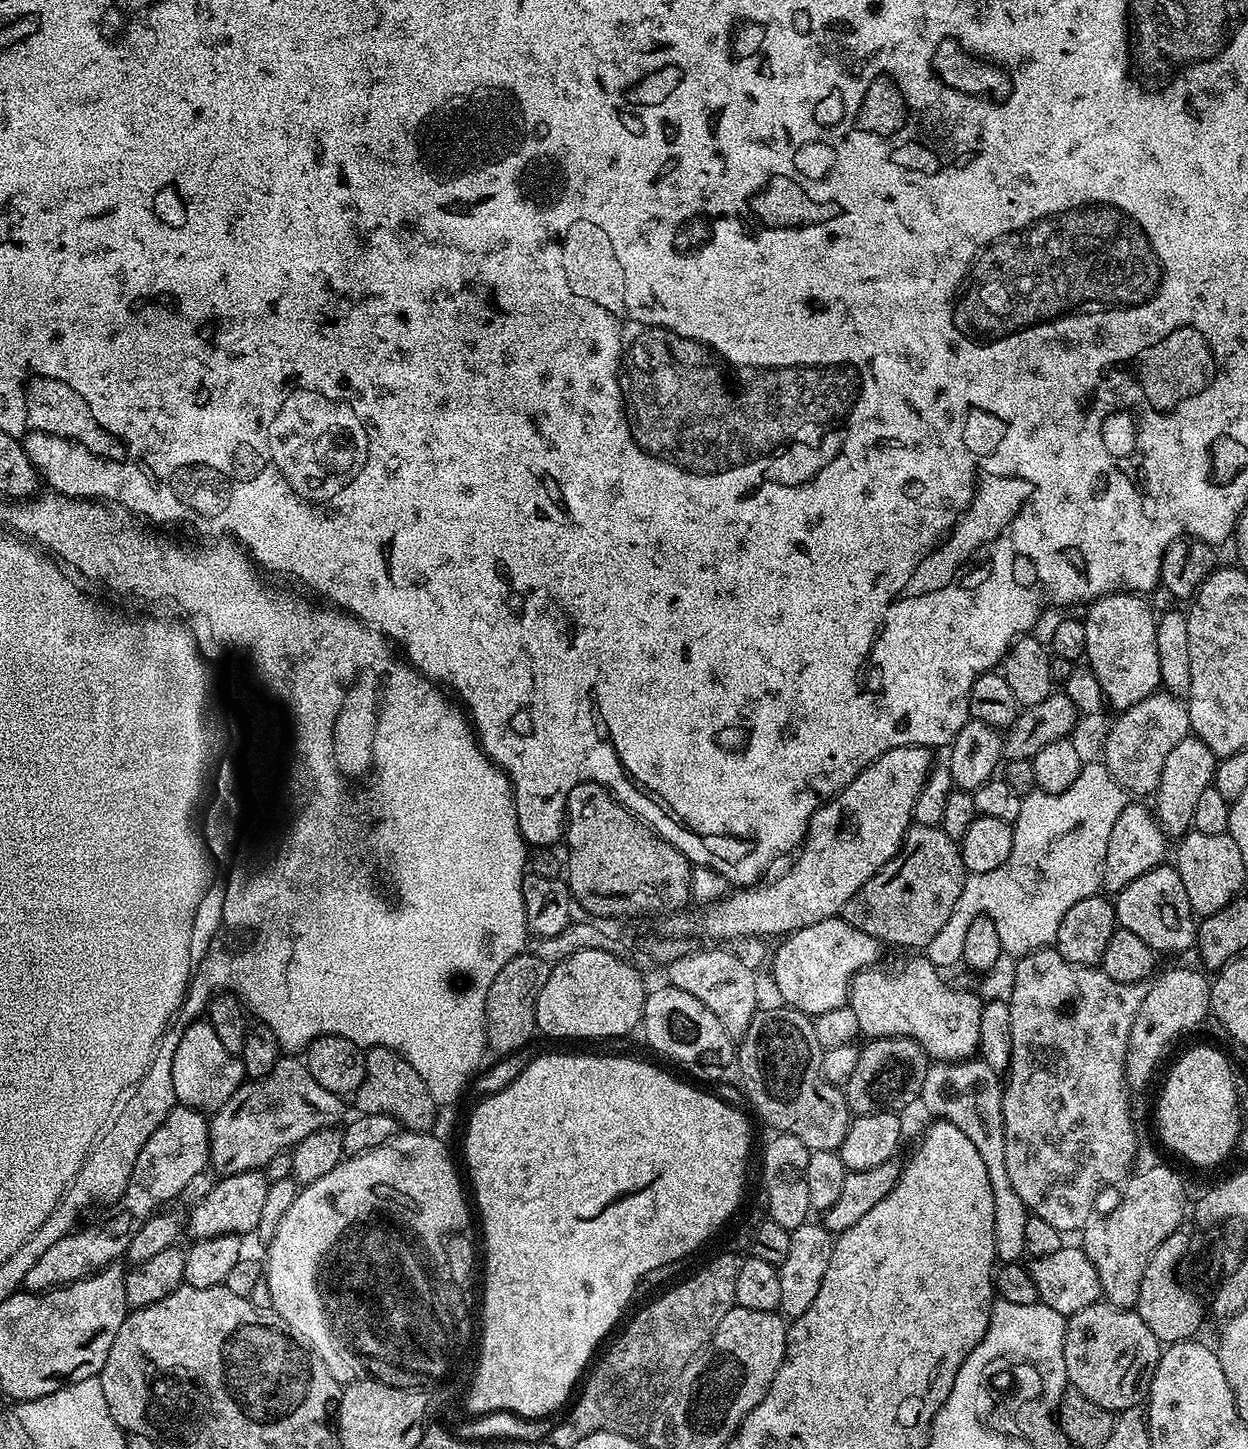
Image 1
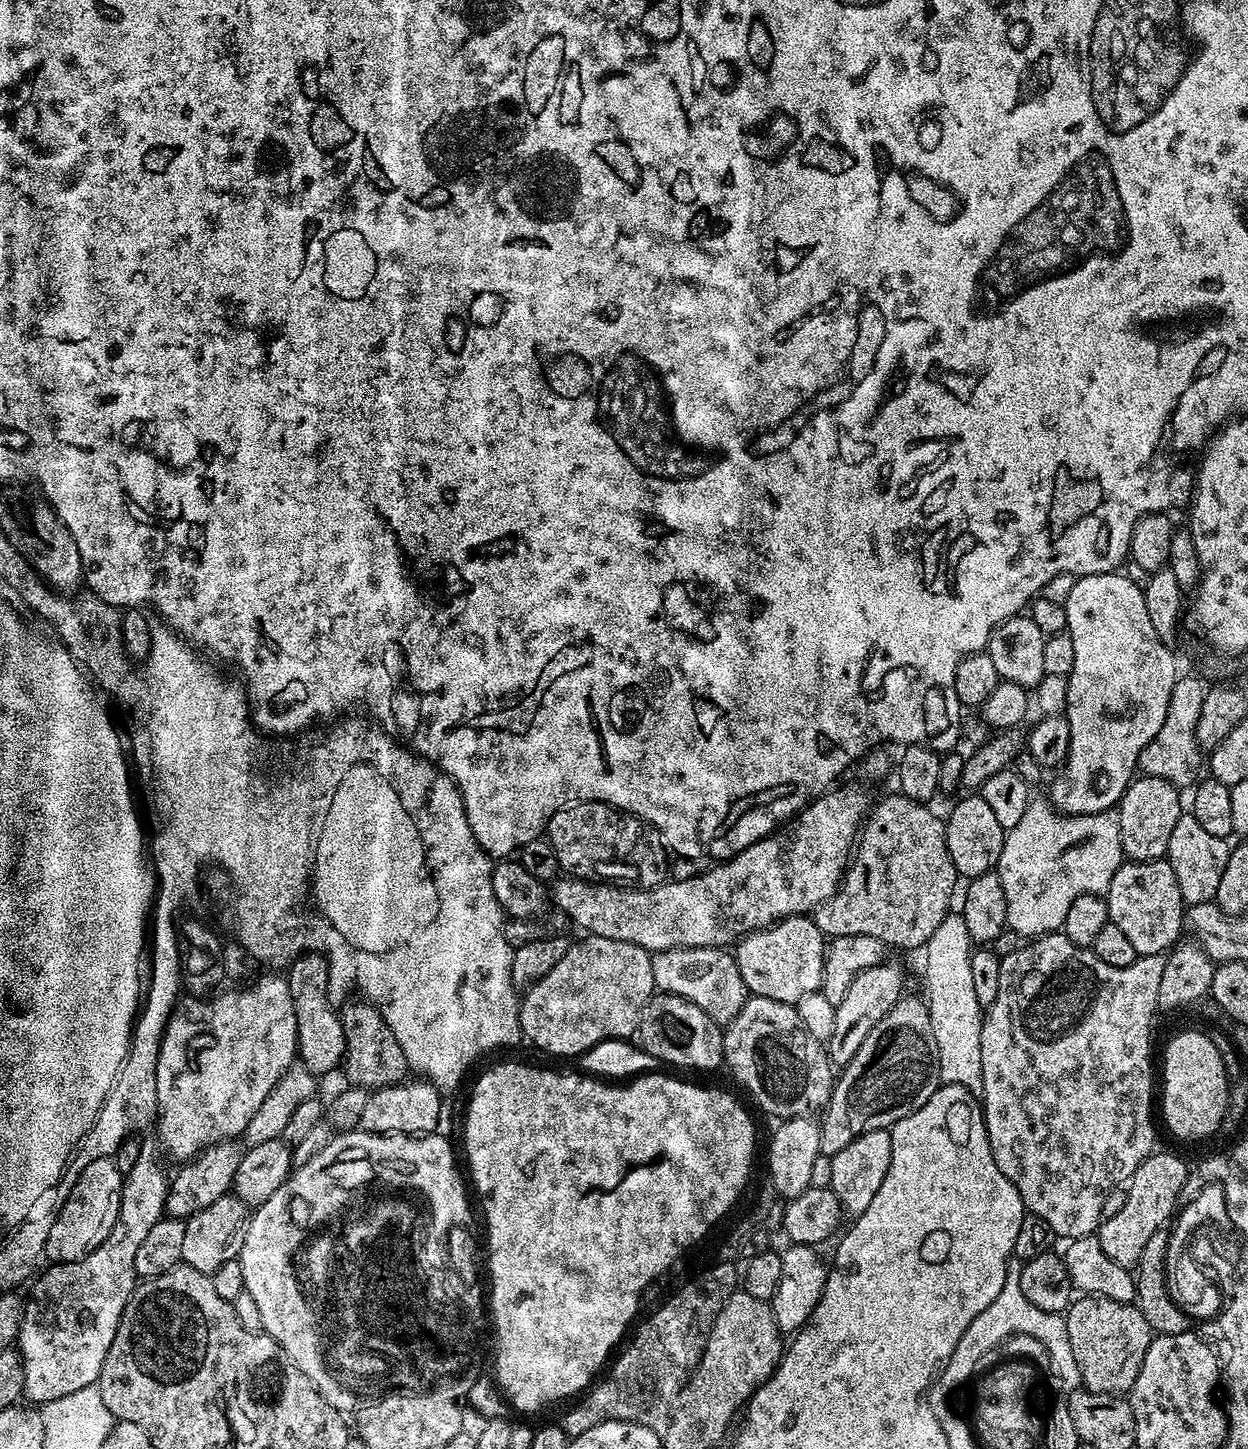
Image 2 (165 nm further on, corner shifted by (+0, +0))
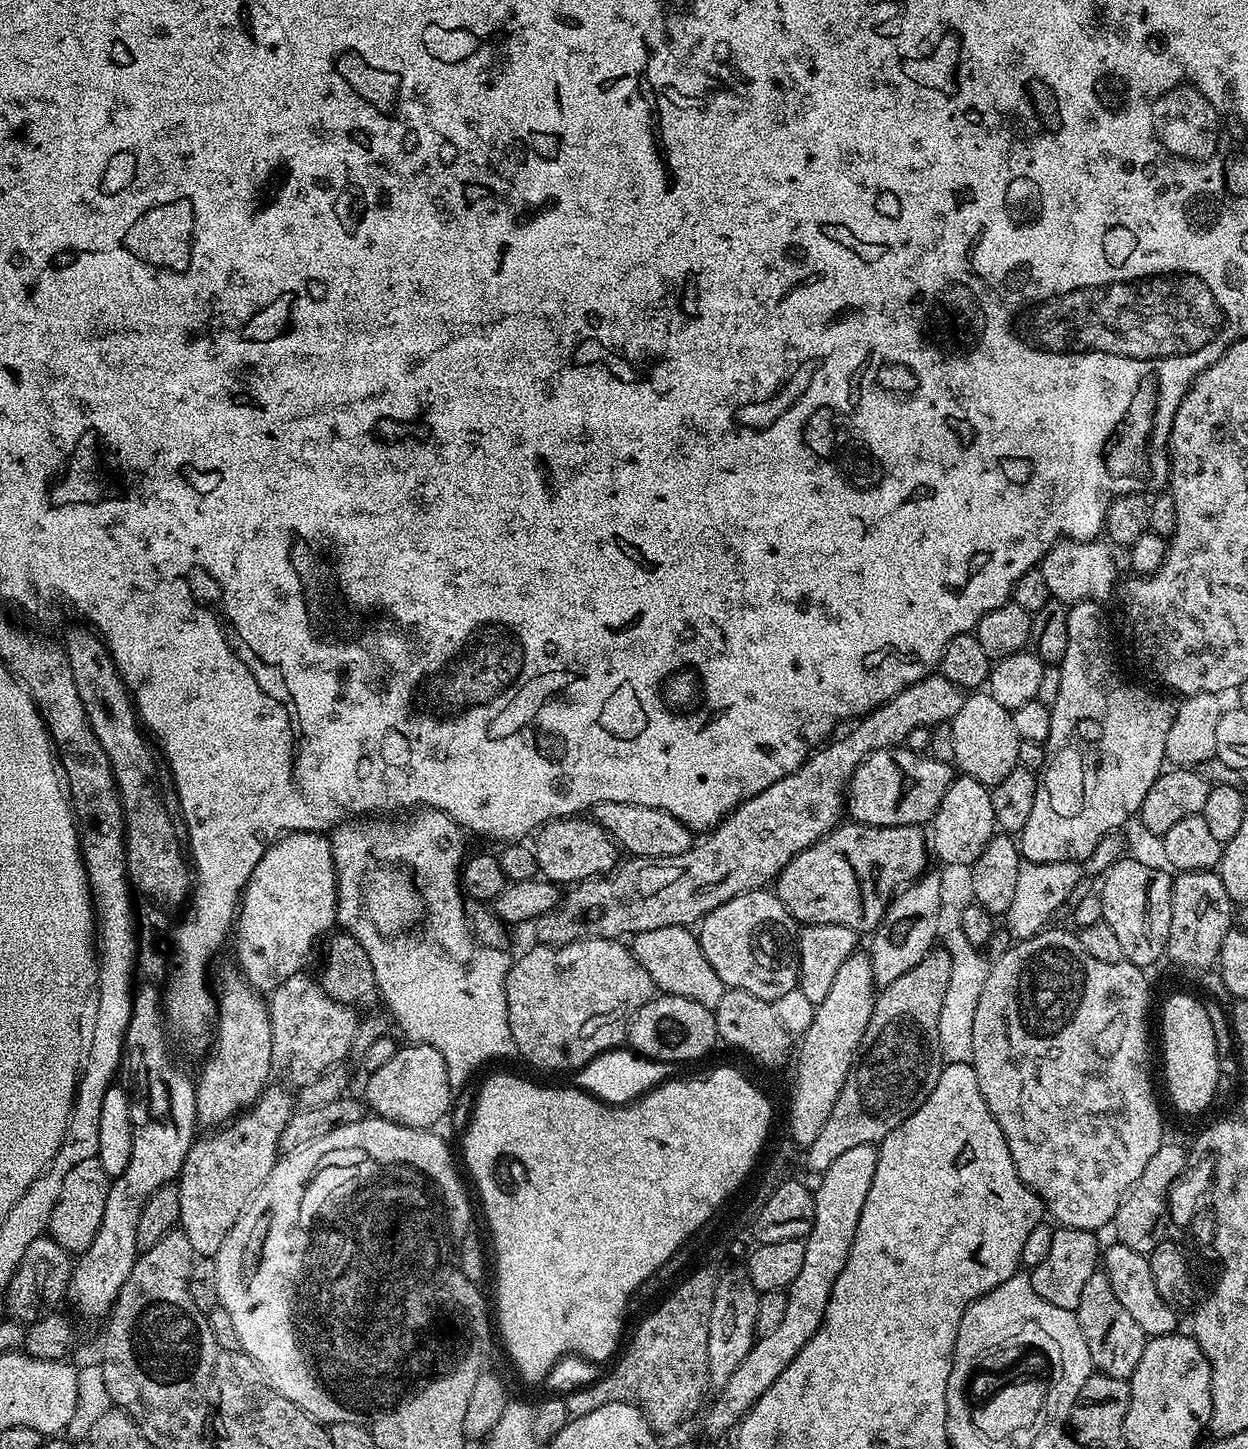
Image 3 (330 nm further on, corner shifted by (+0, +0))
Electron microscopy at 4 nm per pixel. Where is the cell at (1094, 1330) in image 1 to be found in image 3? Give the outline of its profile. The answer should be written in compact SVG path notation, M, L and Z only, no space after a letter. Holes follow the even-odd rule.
M1103 1270L1090 1274L1085 1288L1082 1289L1080 1305L1074 1311L1078 1318L1078 1326L1082 1326L1086 1346L1090 1350L1093 1369L1110 1378L1119 1380L1131 1378L1134 1374L1134 1366L1138 1366L1138 1358L1142 1358L1146 1337L1142 1326L1138 1326L1134 1318L1130 1318L1126 1306L1118 1302Z

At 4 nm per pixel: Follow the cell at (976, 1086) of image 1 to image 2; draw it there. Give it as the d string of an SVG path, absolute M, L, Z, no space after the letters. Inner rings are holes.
M950 914L930 934L927 944L922 949L924 955L924 992L928 1013L930 1014L930 1030L934 1030L934 1042L938 1046L938 1066L943 1083L962 1086L967 1092L979 1094L982 1090L982 1026L984 1018L978 1002L978 994L974 994L974 978L970 974L970 958L974 945L970 938L970 930L966 930L963 915Z

